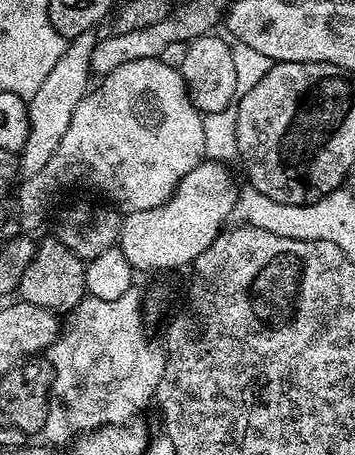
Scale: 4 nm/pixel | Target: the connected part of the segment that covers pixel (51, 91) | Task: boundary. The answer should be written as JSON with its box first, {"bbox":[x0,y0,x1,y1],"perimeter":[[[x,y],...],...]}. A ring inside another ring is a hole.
{"bbox":[17,32,96,178],"perimeter":[[[94,32],[77,35],[76,38],[68,40],[67,49],[54,64],[53,71],[50,71],[41,87],[37,88],[35,94],[26,102],[29,133],[23,149],[17,153],[19,172],[24,178],[37,175],[37,171],[41,171],[45,163],[49,163],[49,158],[53,156],[53,151],[57,151],[61,138],[69,128],[69,119],[73,119],[73,111],[77,111],[77,103],[81,103],[81,99],[89,91],[93,81],[91,56],[96,40]]]}

